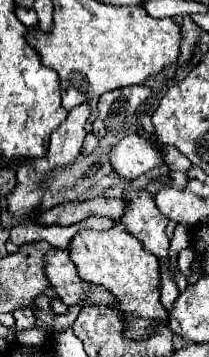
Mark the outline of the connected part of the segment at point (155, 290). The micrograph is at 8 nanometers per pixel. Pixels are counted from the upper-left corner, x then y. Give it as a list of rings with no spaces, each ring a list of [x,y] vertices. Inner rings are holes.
[[[116,222],[110,232],[78,232],[70,242],[70,258],[82,280],[112,292],[116,298],[112,308],[124,314],[122,336],[128,340],[146,340],[160,324],[168,322],[168,312],[160,302],[158,258],[146,252],[134,236],[126,234],[122,224]]]

